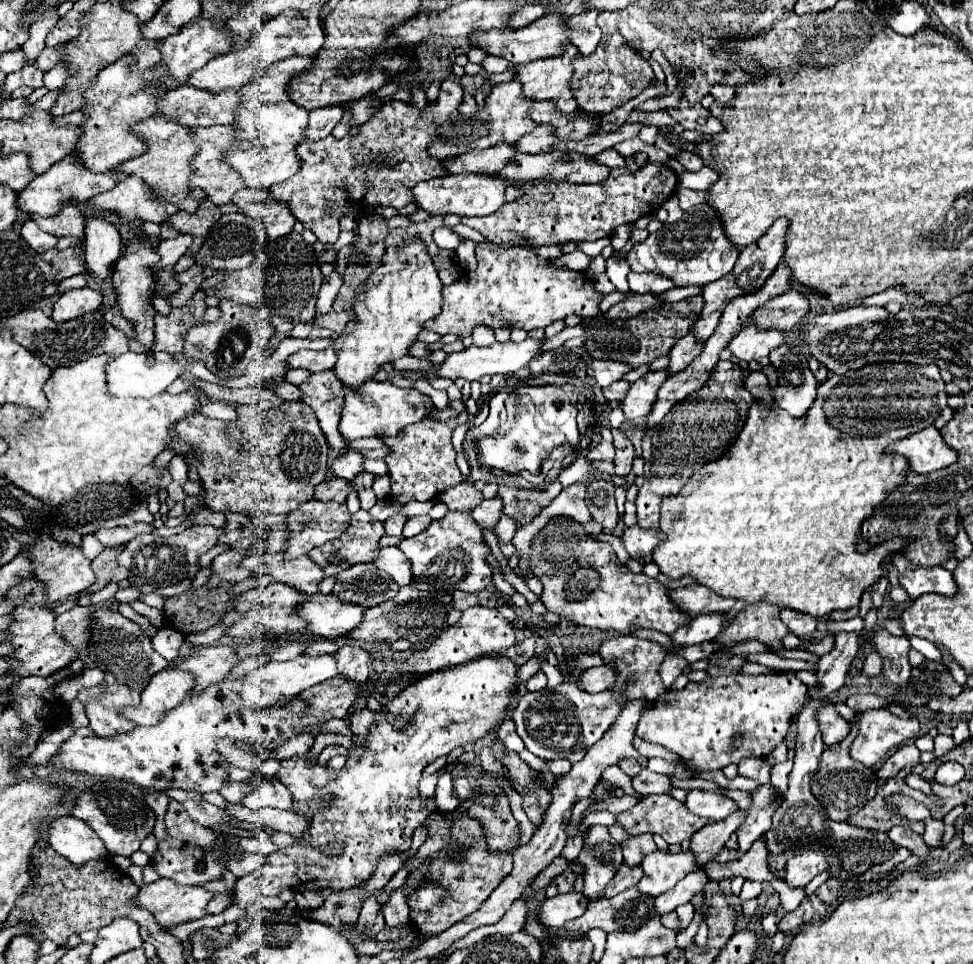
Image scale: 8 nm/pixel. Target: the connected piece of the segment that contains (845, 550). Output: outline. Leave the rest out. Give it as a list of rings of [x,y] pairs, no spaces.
[[[871,363],[871,367],[847,371],[845,375],[831,373],[823,383],[819,383],[815,403],[813,403],[813,407],[809,407],[809,411],[801,419],[793,419],[791,415],[785,415],[785,411],[781,411],[781,407],[777,407],[777,403],[773,403],[773,409],[771,409],[771,407],[765,407],[763,401],[755,399],[753,405],[749,407],[747,421],[745,421],[743,431],[737,437],[737,443],[733,443],[721,459],[711,461],[707,467],[701,467],[693,475],[693,479],[689,479],[687,485],[675,497],[663,499],[659,525],[661,525],[661,531],[667,533],[667,541],[663,545],[655,547],[653,561],[659,565],[659,569],[663,573],[667,573],[673,579],[679,579],[681,575],[689,573],[695,577],[697,583],[707,585],[709,589],[717,591],[719,595],[745,599],[747,603],[755,603],[759,599],[765,599],[773,605],[791,607],[795,611],[809,613],[813,617],[823,617],[825,613],[829,613],[833,609],[855,607],[859,603],[861,593],[869,585],[877,583],[877,579],[885,573],[885,569],[883,569],[885,557],[895,553],[895,551],[901,551],[909,543],[903,537],[895,537],[895,539],[887,539],[883,543],[871,545],[867,549],[867,553],[857,551],[857,541],[861,539],[863,521],[869,519],[875,513],[875,507],[881,505],[893,491],[897,491],[907,481],[907,473],[911,471],[909,461],[903,455],[887,453],[885,449],[889,443],[895,443],[903,435],[919,433],[925,427],[931,427],[935,423],[935,419],[939,417],[941,409],[947,407],[947,399],[949,399],[949,395],[943,389],[939,367],[937,365],[911,365],[911,363]]]

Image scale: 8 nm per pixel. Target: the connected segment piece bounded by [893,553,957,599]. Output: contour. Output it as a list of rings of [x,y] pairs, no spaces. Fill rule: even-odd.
[[[897,553],[893,557],[893,565],[899,571],[901,587],[909,593],[911,599],[917,599],[925,593],[939,593],[947,597],[953,597],[957,593],[957,583],[953,579],[953,573],[941,565],[917,567],[903,553]]]

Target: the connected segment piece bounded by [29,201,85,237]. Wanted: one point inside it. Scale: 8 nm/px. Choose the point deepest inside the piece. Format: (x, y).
(69, 221)

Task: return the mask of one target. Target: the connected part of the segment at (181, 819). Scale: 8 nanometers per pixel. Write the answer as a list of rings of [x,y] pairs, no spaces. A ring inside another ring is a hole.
[[[175,799],[169,801],[169,811],[165,815],[165,827],[167,827],[167,839],[159,843],[159,859],[153,861],[153,865],[161,877],[169,877],[179,885],[201,885],[213,879],[221,879],[223,873],[227,871],[225,863],[229,859],[241,859],[241,855],[245,855],[235,835],[219,833],[215,829],[193,823],[183,803]]]

